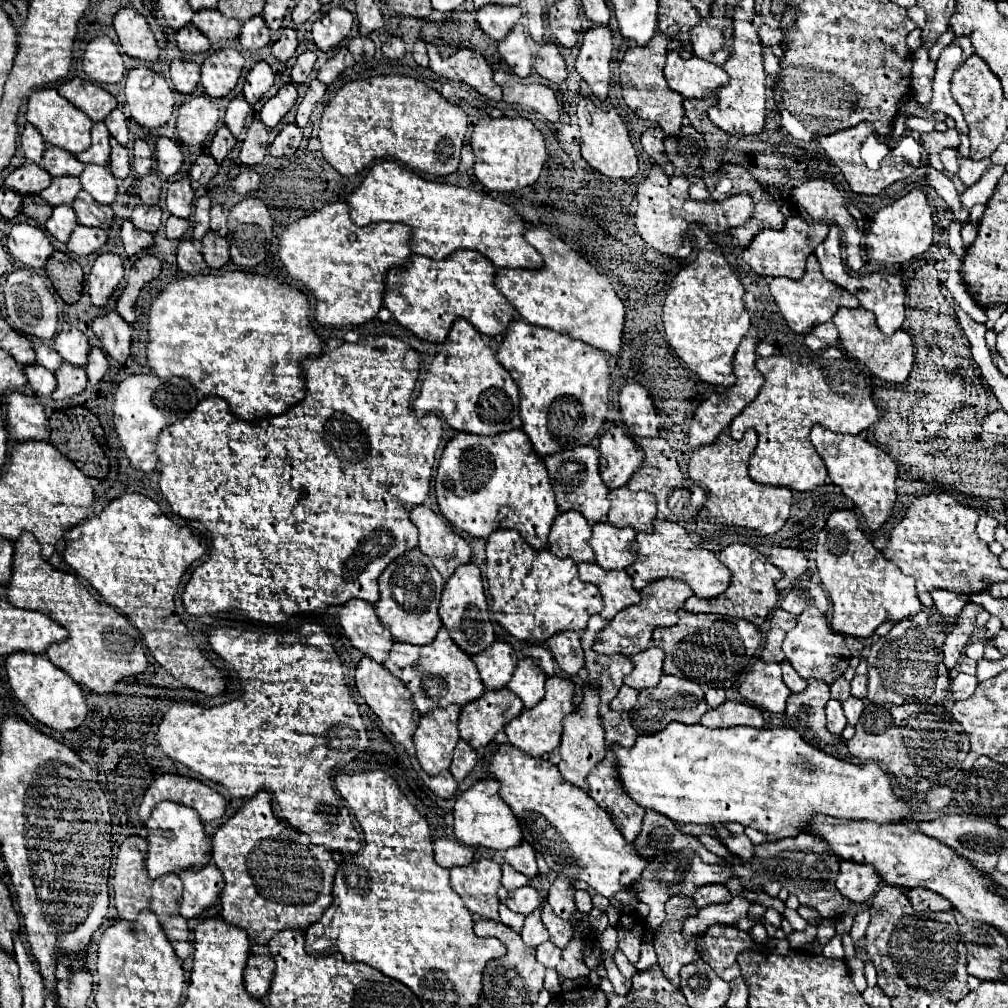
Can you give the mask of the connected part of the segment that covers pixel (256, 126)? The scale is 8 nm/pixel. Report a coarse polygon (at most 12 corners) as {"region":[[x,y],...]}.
{"region":[[255,117],[241,143],[239,159],[245,165],[263,161],[269,129]]}

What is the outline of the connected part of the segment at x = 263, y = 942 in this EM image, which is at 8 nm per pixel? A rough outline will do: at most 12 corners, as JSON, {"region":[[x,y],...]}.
{"region":[[251,797],[209,841],[221,917],[249,933],[247,993],[265,949],[331,903],[329,849]]}

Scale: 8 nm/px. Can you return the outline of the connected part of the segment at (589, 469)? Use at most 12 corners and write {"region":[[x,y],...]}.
{"region":[[599,451],[543,457],[557,509],[589,523],[609,513]]}

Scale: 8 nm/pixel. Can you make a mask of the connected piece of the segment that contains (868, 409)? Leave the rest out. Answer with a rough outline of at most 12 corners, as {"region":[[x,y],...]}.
{"region":[[839,347],[809,365],[759,357],[759,395],[731,421],[759,443],[749,477],[813,491],[815,423],[861,433],[879,417]]}

